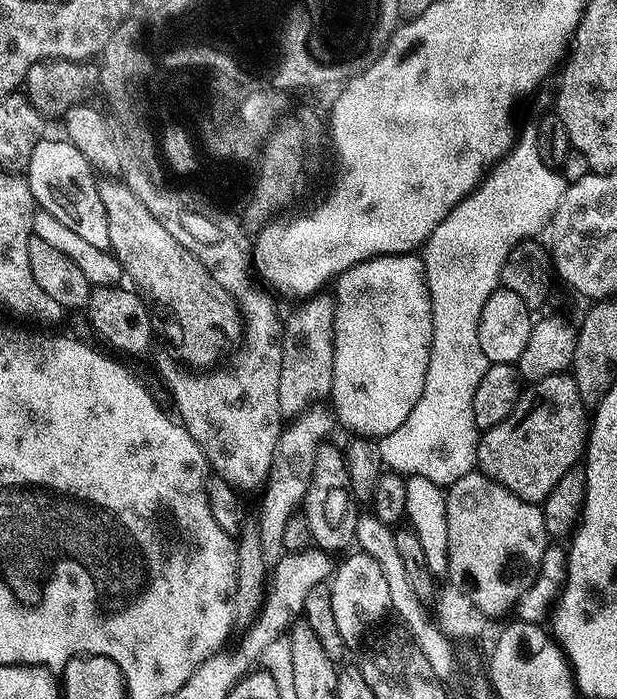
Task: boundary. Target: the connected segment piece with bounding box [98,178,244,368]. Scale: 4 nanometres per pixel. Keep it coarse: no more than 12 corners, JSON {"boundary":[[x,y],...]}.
{"boundary":[[101,179],[108,248],[172,311],[181,358],[241,343],[234,297],[122,179]]}

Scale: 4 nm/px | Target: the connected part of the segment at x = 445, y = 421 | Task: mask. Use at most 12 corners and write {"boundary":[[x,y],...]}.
{"boundary":[[535,123],[422,245],[426,386],[378,442],[402,476],[473,471],[486,302],[567,192]]}

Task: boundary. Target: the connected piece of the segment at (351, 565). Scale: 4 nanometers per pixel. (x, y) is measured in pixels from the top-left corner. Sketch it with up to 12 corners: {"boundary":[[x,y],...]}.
{"boundary":[[362,551],[330,587],[338,632],[352,650],[391,604],[378,561]]}

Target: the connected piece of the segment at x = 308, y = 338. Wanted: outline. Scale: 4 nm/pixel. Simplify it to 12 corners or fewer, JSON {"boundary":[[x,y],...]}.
{"boundary":[[335,295],[287,317],[279,405],[331,397]]}

